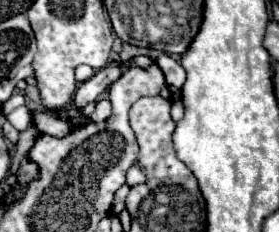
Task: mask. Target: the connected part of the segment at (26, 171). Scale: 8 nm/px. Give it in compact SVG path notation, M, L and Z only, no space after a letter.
M24 158L24 160L20 162L20 170L18 170L16 180L18 180L20 184L26 184L28 180L32 180L32 178L36 178L36 176L38 176L36 164L32 164L28 158Z

